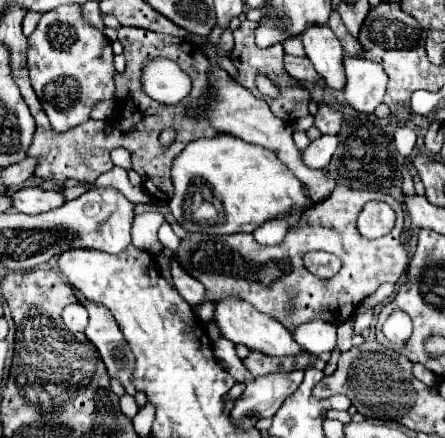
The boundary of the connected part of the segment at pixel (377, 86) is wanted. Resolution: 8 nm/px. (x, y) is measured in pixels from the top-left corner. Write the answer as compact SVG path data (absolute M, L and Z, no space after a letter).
M346 56L346 76L348 84L344 96L348 104L366 114L374 114L374 108L384 100L388 74L378 62L372 60L356 60Z

